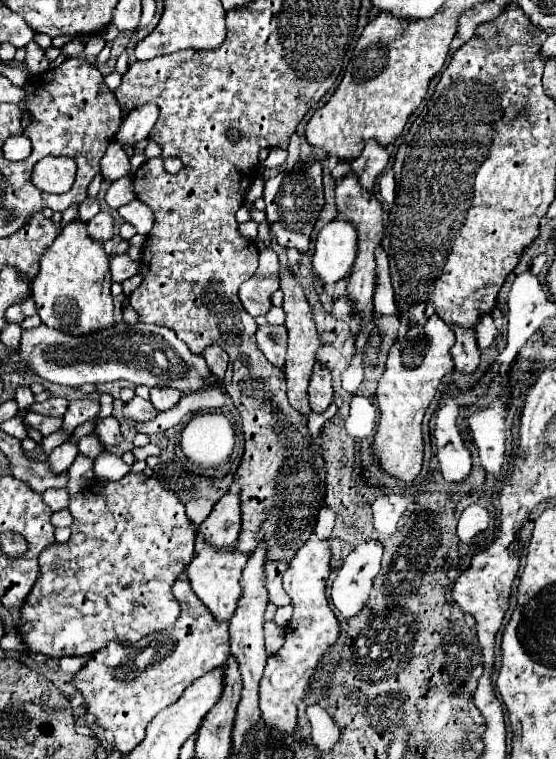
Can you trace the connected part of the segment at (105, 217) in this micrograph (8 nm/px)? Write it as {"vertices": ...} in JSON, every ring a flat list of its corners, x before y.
{"vertices":[[107,211,97,213,97,215,87,223,89,235,93,235,93,239,99,239,99,241,111,239,111,237,113,237,113,227,115,227,115,221,113,221,113,217,111,217]]}

